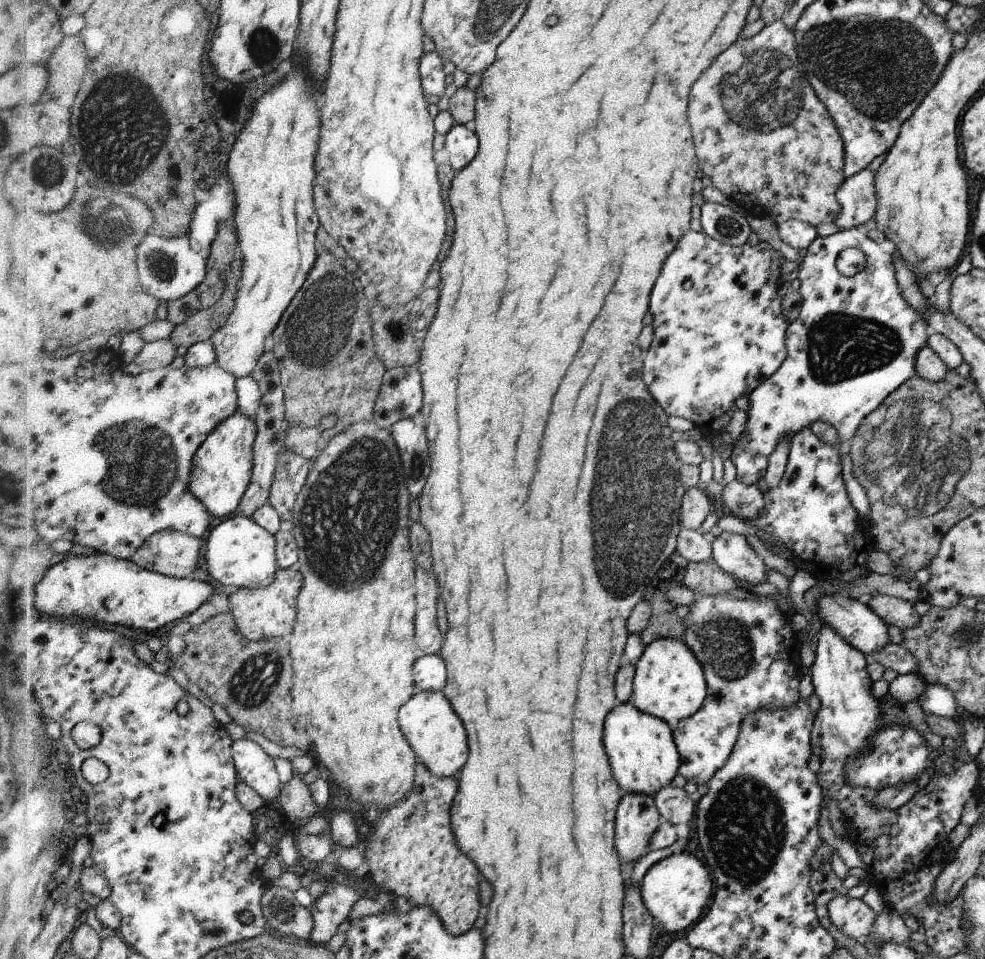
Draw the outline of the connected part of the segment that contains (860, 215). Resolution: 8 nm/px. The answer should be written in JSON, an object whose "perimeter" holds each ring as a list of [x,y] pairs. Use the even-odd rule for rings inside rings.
{"perimeter":[[[863,170],[845,179],[837,190],[841,212],[834,222],[840,231],[866,225],[877,209],[875,173]]]}

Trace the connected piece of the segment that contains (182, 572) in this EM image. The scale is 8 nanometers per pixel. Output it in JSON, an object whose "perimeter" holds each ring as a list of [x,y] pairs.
{"perimeter":[[[168,529],[149,538],[134,555],[133,561],[151,571],[188,578],[202,562],[202,548],[202,537]]]}

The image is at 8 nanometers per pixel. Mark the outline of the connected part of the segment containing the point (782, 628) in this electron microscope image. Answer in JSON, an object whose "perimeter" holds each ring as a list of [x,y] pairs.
{"perimeter":[[[754,594],[754,598],[741,601],[722,595],[704,595],[698,598],[690,607],[690,616],[684,619],[686,630],[681,638],[702,665],[707,682],[707,695],[702,708],[685,718],[674,729],[674,738],[681,755],[680,773],[687,782],[697,785],[712,780],[714,773],[732,756],[746,716],[760,709],[789,708],[795,705],[800,696],[798,672],[803,668],[800,664],[801,644],[798,632],[792,630],[790,613],[782,614],[776,602],[768,597]]]}

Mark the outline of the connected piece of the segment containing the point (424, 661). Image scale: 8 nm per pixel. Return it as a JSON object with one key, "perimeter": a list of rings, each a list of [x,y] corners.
{"perimeter":[[[424,656],[416,662],[414,670],[414,684],[420,691],[430,691],[436,693],[436,690],[442,692],[446,686],[446,666],[440,656]]]}

